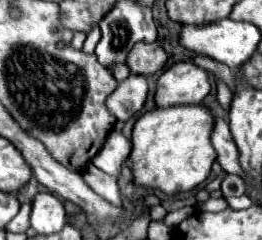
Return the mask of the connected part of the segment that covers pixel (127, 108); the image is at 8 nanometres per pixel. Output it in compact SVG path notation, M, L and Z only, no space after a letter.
M129 75L117 85L117 89L107 97L105 105L119 121L133 117L147 99L147 79L143 75Z

